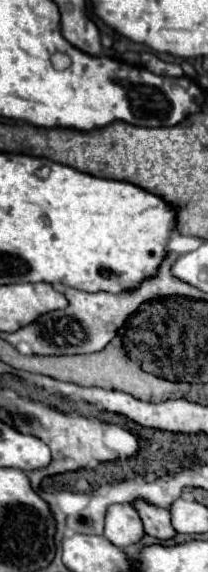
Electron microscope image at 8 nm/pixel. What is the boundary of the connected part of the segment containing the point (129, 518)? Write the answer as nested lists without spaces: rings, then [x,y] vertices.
[[[112,505],[106,515],[106,525],[104,525],[104,537],[114,543],[116,547],[128,547],[146,535],[144,525],[140,521],[140,515],[136,513],[134,507],[128,505]]]

